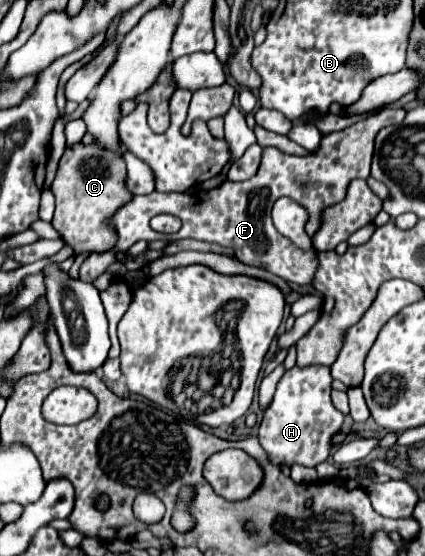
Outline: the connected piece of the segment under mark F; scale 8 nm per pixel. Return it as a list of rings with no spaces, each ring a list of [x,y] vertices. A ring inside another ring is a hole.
[[[383,110],[379,114],[373,114],[345,130],[331,132],[323,136],[321,148],[311,156],[287,156],[277,148],[265,148],[261,166],[257,174],[245,182],[229,182],[225,180],[221,186],[211,190],[199,190],[197,194],[179,194],[179,192],[151,192],[147,196],[133,196],[127,204],[123,204],[115,214],[109,218],[109,224],[115,228],[117,244],[107,252],[89,252],[89,256],[83,260],[79,268],[79,280],[83,282],[95,282],[111,264],[117,262],[115,252],[127,252],[135,242],[139,240],[183,240],[183,238],[195,238],[203,242],[215,242],[223,248],[231,248],[235,258],[249,266],[265,268],[285,282],[293,284],[311,284],[313,274],[317,270],[317,258],[311,252],[301,252],[287,236],[279,234],[277,228],[271,222],[271,208],[277,198],[289,196],[297,204],[301,204],[309,220],[305,224],[305,232],[309,236],[315,234],[319,228],[321,210],[341,202],[347,192],[347,184],[353,178],[367,178],[371,168],[371,156],[375,146],[375,136],[381,128],[391,126],[395,122],[405,120],[405,110]],[[157,214],[173,214],[181,218],[183,226],[177,234],[161,234],[155,232],[149,226],[149,220]]]

